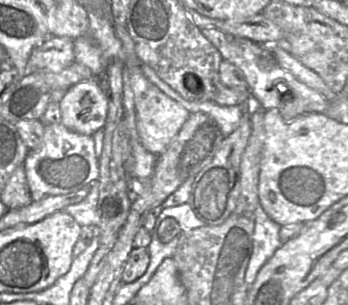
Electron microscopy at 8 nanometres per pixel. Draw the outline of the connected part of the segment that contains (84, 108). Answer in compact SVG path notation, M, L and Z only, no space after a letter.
M86 80L72 86L59 106L60 123L71 131L92 136L105 126L108 101L99 80Z

